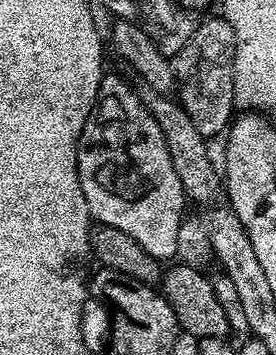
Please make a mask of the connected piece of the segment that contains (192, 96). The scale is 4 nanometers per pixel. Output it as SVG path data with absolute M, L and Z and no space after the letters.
M222 17L207 19L196 26L193 37L171 59L177 84L177 99L189 113L189 121L197 125L197 133L205 137L222 136L237 111L235 102L235 38L233 25Z

